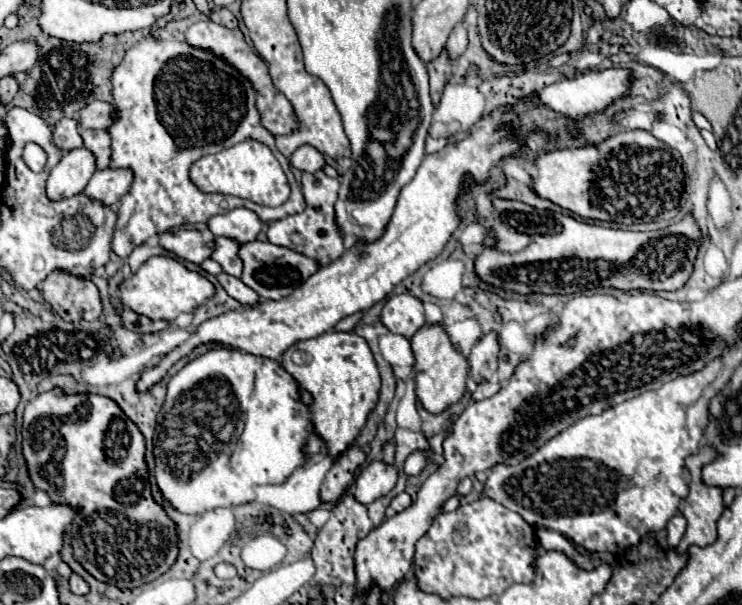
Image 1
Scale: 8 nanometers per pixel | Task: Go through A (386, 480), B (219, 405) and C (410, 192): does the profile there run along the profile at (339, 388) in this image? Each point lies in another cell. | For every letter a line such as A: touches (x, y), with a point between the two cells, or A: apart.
A: apart
B: touches (290, 374)
C: touches (304, 340)

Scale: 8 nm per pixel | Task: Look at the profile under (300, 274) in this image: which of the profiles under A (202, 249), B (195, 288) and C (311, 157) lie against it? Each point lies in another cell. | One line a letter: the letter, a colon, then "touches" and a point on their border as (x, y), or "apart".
A: apart
B: apart
C: apart

